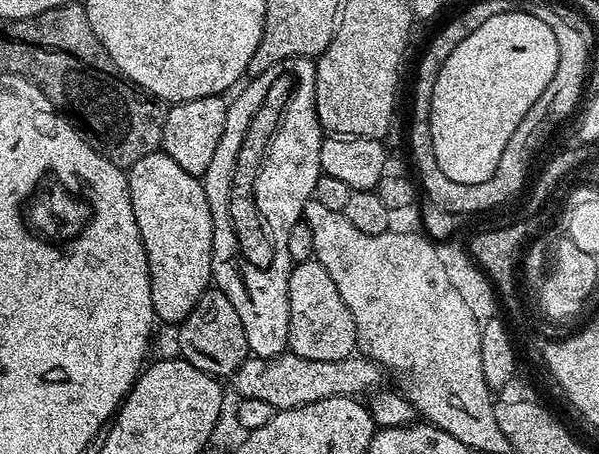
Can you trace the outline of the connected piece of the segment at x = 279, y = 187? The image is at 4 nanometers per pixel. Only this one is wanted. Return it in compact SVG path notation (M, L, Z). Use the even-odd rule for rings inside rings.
M309 73L305 79L296 81L278 129L268 143L266 154L262 156L254 184L256 207L272 239L274 252L272 269L275 274L289 274L292 268L288 255L288 231L292 231L297 221L303 220L306 203L314 195L316 179L323 174L320 163L320 147L323 140L324 130L318 121L314 102L314 75Z

